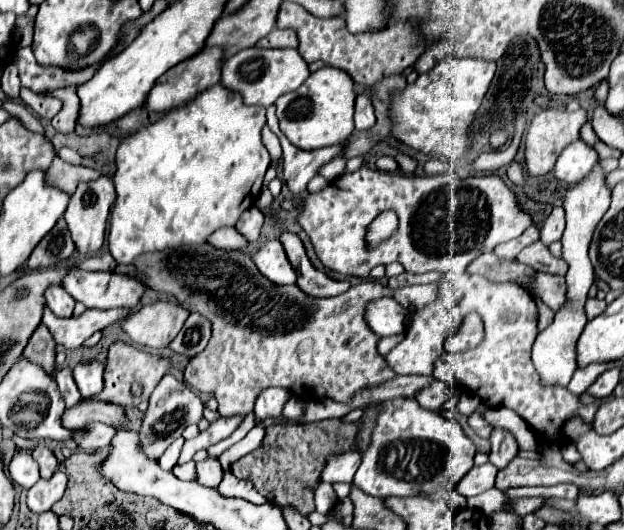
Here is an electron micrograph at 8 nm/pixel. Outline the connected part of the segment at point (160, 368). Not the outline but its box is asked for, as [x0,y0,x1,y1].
[95,343,171,407]

